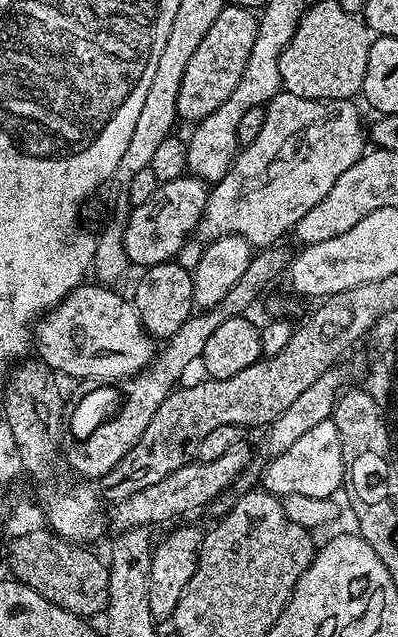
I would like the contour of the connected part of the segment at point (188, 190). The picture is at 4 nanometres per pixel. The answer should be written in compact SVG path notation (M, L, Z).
M184 175L159 184L145 203L127 215L123 246L132 266L150 267L178 258L183 245L198 230L207 202L208 186L194 175Z

